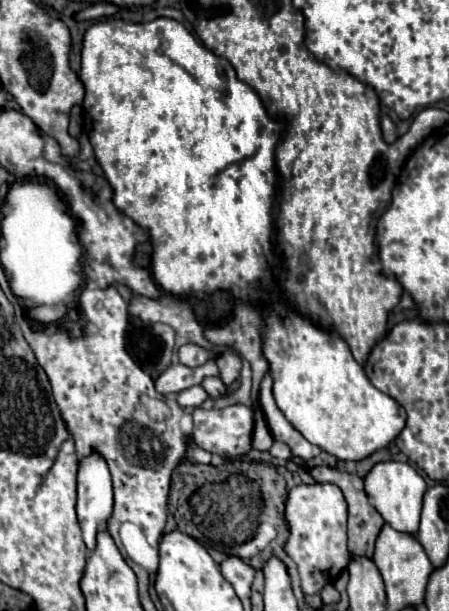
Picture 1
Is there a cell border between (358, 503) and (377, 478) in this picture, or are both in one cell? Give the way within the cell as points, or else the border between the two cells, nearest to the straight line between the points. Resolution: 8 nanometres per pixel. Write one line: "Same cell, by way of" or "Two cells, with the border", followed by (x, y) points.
Two cells, with the border (363, 479), (368, 500), (380, 513), (385, 524)

